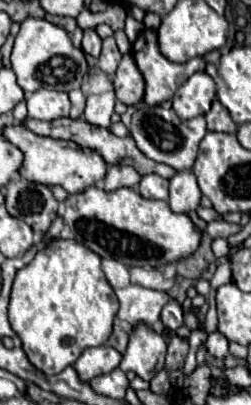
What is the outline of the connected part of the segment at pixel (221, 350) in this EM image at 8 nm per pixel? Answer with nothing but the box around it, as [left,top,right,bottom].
[205,333,229,359]

